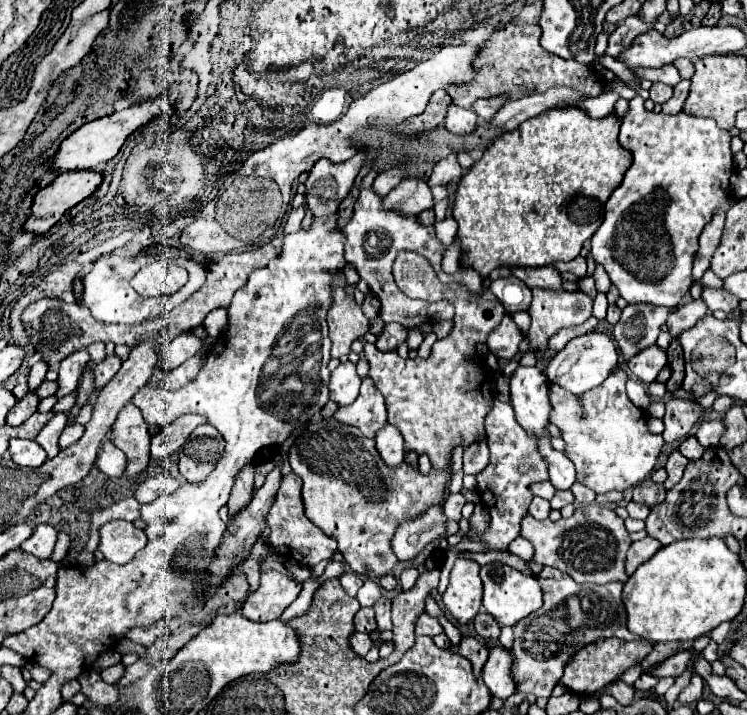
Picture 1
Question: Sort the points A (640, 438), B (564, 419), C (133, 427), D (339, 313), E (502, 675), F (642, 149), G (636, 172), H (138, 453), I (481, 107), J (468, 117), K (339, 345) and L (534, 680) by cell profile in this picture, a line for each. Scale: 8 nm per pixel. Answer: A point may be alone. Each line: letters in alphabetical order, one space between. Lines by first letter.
A B
C H
D K
E
F G
I
J
L

